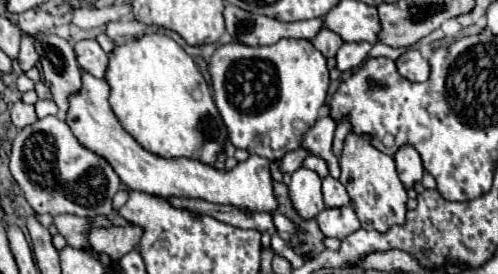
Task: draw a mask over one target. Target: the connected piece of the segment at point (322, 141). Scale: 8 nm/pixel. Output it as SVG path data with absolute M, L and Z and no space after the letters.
M327 107L321 109L317 123L303 135L301 139L301 149L317 153L321 158L325 159L329 174L335 178L340 177L339 161L336 156L331 153L331 141L333 141L333 131L335 131L337 123L329 117Z

